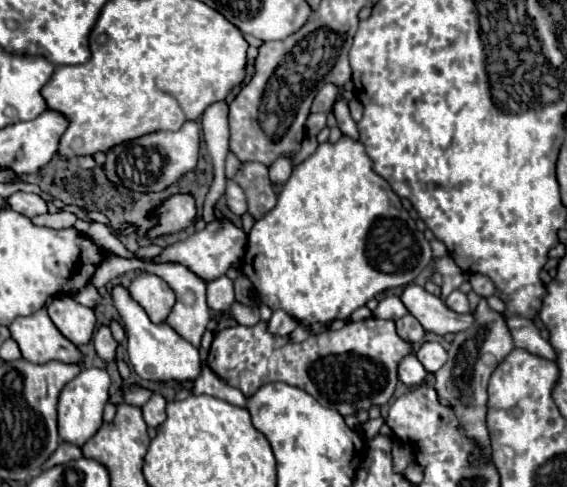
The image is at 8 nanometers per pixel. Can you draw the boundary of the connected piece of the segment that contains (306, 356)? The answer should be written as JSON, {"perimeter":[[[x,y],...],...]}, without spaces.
{"perimeter":[[[385,319],[351,321],[339,331],[323,331],[311,335],[303,343],[293,343],[286,336],[267,333],[267,323],[259,321],[253,327],[233,325],[215,333],[207,365],[231,387],[251,397],[261,385],[283,381],[313,395],[321,405],[339,411],[341,415],[369,409],[371,405],[383,407],[395,393],[397,365],[411,353],[411,345],[395,333],[395,323]]]}

